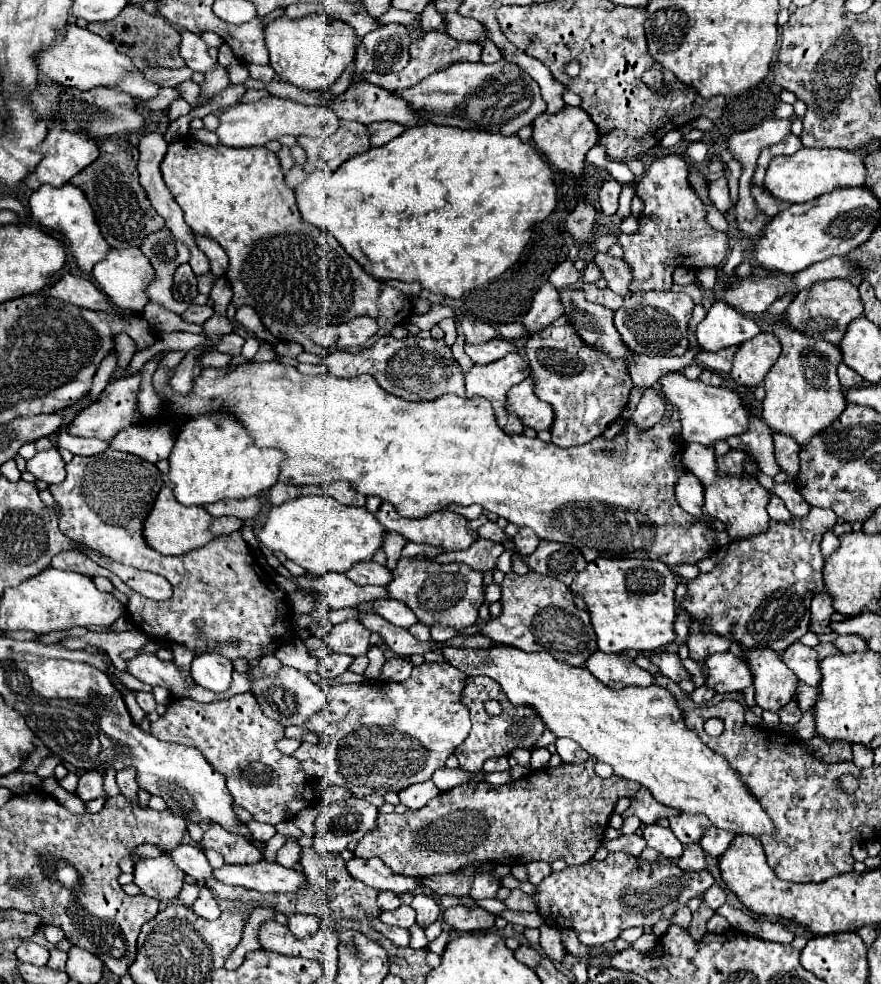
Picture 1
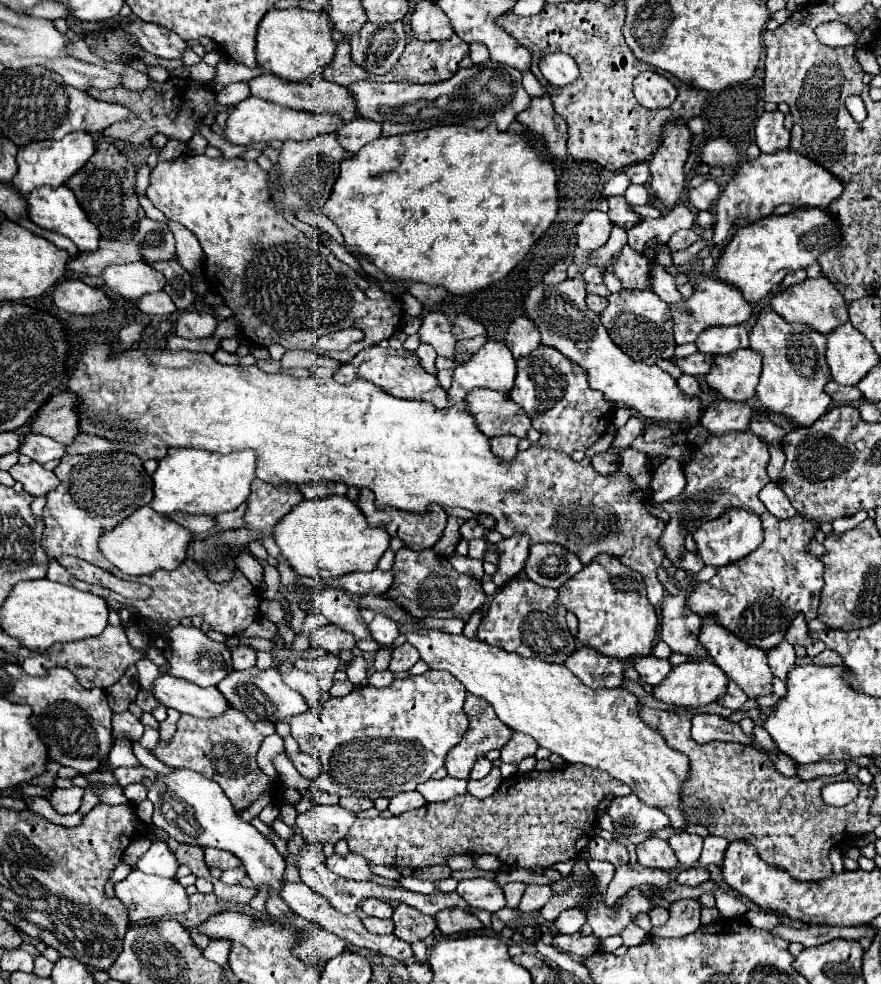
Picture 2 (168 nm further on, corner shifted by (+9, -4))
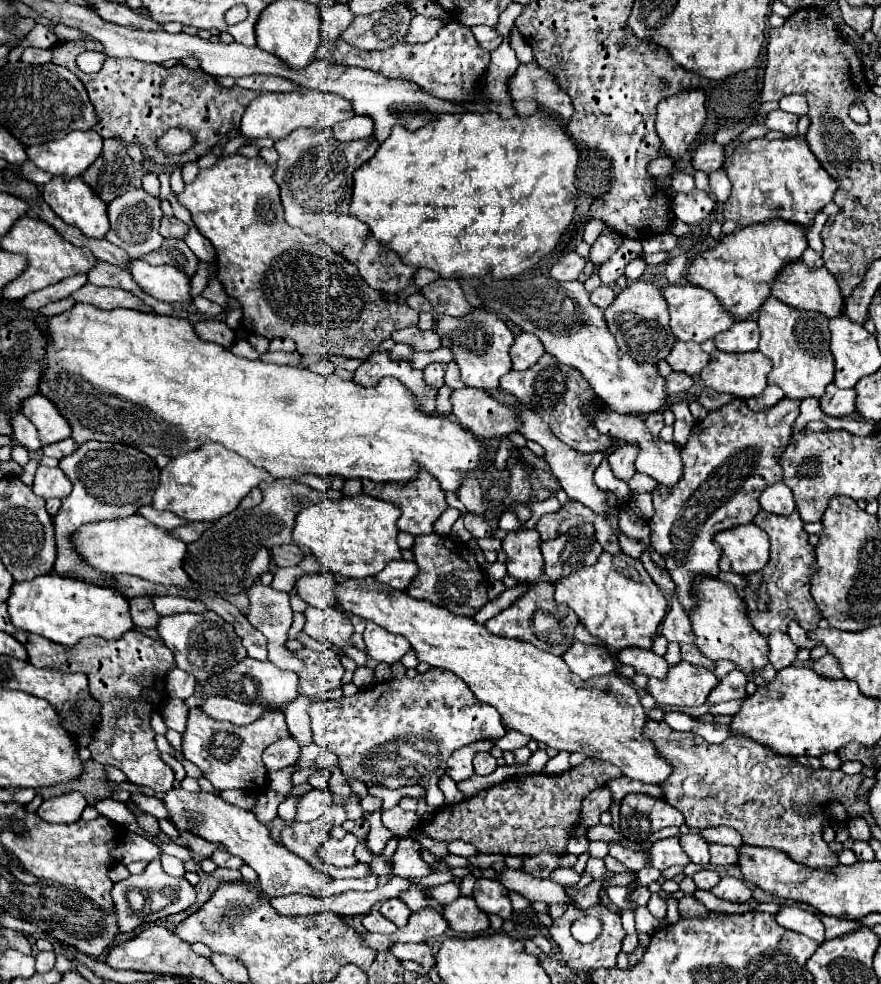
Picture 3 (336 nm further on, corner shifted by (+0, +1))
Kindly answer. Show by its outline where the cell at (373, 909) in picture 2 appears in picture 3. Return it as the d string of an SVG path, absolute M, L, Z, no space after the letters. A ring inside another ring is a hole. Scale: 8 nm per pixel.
M400 898L384 900L382 906L380 906L380 912L382 912L382 916L386 916L388 920L392 920L396 926L404 926L404 924L408 922L408 916L410 916L410 910L406 908L406 904L400 902Z

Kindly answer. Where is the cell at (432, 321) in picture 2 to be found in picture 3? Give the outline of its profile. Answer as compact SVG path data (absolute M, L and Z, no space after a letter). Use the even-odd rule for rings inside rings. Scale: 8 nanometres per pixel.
M418 326L398 330L398 332L392 334L392 338L394 338L396 342L412 344L416 350L422 350L422 352L436 350L436 348L442 346L442 338L438 336L438 332L434 332L434 330L420 330Z

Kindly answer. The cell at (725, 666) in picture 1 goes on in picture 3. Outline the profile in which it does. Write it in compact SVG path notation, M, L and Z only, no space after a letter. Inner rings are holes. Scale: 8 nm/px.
M680 662L670 668L664 680L650 678L648 692L662 706L700 706L718 684L718 676L708 668Z

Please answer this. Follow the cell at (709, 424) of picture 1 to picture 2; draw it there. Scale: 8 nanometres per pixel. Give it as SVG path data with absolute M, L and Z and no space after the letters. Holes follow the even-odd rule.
M579 277L565 279L557 285L539 283L529 289L521 309L523 315L529 317L539 329L541 345L557 349L569 361L585 369L589 387L601 391L605 401L613 403L615 409L629 407L637 411L639 417L645 417L649 421L669 419L685 427L697 425L701 415L699 399L681 393L681 389L677 389L677 381L669 373L663 373L657 365L649 367L641 361L633 361L631 357L627 357L607 335L607 329L601 325L599 315L587 309L585 295L585 281Z

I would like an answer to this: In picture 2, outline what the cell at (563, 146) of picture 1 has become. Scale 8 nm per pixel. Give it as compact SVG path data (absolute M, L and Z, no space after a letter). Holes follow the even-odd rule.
M541 95L541 97L531 97L531 105L529 109L521 111L517 115L517 119L531 131L537 133L549 153L557 159L565 159L567 157L567 125L565 119L561 115L555 113L549 95Z

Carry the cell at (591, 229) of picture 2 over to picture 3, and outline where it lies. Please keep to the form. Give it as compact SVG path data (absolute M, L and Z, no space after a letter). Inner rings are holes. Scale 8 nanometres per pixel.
M606 224L606 228L604 228L604 232L596 238L596 242L592 244L592 248L590 248L590 260L594 262L594 264L602 264L602 262L606 262L614 252L616 252L616 248L618 248L618 238L622 238L622 236L618 236L616 232L614 232L614 228L610 228L608 224Z

